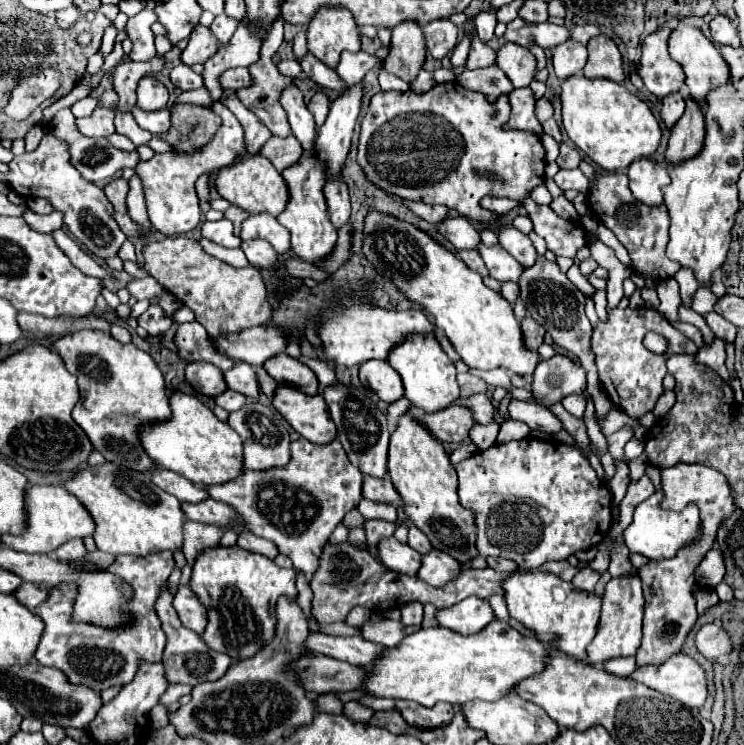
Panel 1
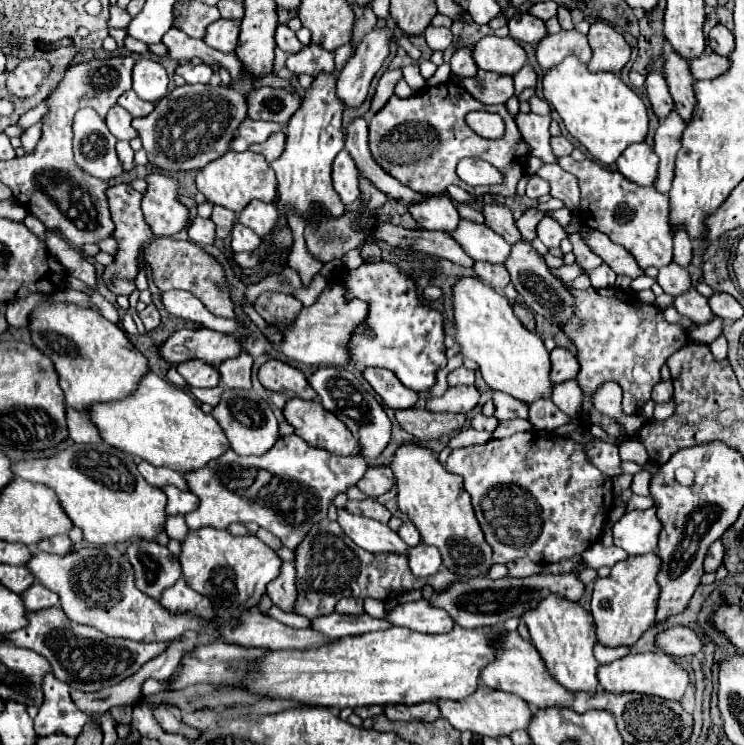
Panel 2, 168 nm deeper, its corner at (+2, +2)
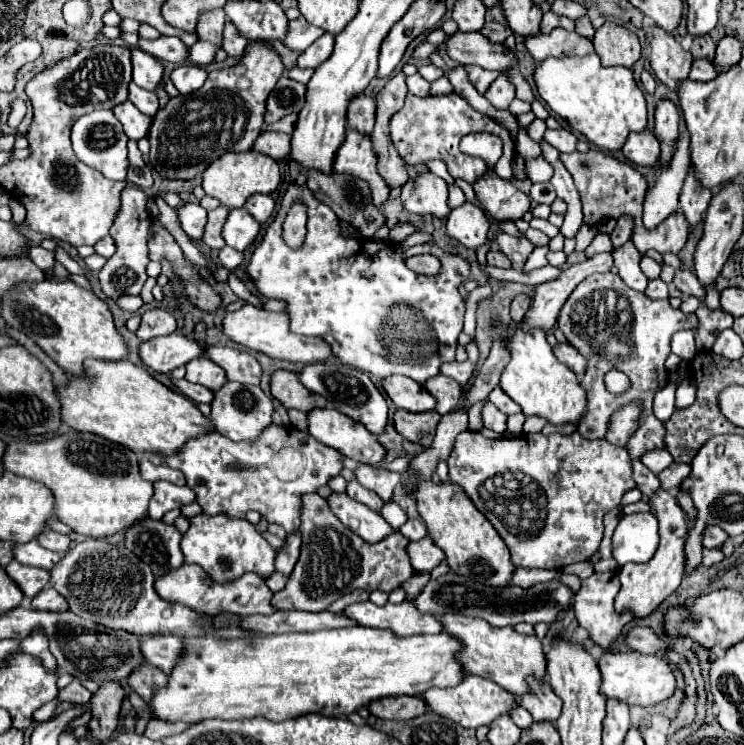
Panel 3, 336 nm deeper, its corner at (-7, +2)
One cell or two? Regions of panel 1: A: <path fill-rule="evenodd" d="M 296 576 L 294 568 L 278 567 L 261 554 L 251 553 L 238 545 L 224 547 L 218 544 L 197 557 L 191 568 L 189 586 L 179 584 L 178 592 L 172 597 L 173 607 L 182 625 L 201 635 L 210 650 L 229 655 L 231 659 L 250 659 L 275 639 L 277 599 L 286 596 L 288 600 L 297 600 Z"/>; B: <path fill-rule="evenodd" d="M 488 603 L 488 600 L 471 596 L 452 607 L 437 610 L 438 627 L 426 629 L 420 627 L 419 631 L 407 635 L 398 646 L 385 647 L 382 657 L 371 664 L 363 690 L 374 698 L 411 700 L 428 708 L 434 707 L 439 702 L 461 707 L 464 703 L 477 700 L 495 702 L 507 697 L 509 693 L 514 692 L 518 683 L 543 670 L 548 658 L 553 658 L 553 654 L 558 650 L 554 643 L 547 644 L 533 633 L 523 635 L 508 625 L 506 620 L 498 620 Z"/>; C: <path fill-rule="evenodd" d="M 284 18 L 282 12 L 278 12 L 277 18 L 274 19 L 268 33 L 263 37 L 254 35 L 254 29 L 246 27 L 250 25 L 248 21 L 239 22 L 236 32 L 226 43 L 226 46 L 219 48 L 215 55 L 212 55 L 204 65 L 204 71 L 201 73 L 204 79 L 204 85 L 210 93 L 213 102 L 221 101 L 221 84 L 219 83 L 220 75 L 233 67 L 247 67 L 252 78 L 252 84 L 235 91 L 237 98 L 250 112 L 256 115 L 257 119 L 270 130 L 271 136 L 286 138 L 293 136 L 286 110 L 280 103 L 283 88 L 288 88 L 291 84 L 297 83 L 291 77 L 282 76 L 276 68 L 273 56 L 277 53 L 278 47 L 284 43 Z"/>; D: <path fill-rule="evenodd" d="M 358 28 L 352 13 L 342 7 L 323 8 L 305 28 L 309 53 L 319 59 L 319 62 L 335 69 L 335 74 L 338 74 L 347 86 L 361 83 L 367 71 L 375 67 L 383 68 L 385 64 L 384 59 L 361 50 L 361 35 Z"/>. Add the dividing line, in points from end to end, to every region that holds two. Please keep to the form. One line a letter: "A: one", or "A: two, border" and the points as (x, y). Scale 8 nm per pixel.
A: two, border (189, 585), (189, 588), (206, 611), (207, 623), (201, 635)
B: two, border (496, 620), (492, 620), (481, 630), (469, 634), (459, 633), (445, 626), (438, 626)
C: two, border (263, 36), (258, 57), (246, 66)
D: two, border (360, 50), (345, 50), (339, 56), (335, 68)

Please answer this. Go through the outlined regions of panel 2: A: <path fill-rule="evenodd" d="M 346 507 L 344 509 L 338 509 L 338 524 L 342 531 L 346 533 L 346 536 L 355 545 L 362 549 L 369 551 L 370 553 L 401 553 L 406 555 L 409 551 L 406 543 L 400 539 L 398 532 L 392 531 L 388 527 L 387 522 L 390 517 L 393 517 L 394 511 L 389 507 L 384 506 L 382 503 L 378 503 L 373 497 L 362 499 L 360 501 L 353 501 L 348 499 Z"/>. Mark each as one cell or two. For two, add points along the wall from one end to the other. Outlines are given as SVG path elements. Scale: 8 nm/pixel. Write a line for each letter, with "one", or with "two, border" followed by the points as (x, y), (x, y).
A: two, border (345, 507), (349, 512), (379, 520), (386, 524)

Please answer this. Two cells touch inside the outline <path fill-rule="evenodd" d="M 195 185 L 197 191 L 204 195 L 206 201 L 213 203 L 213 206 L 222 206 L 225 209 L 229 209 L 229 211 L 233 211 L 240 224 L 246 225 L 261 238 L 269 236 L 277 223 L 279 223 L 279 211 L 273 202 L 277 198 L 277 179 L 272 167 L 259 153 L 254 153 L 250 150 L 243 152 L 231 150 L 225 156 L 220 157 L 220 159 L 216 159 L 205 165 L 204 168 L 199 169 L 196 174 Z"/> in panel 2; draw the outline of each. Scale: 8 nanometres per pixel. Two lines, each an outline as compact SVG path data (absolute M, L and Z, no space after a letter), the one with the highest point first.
M250 150L243 152L230 151L225 156L216 159L204 168L199 169L195 178L197 191L202 193L206 201L213 206L222 206L236 215L252 200L265 203L277 198L277 179L272 167L259 153Z
M252 200L237 214L237 221L252 229L252 232L265 238L275 229L279 217L279 211L274 202L265 203L260 200Z

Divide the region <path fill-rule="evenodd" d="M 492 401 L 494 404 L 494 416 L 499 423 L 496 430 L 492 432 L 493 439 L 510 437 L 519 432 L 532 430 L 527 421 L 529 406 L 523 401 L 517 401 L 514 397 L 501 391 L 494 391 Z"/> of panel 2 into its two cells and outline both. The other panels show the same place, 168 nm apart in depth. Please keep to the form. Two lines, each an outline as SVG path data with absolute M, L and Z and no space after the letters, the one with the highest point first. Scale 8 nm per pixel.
M494 391L492 401L494 404L494 416L499 421L505 421L514 418L527 419L529 406L523 401L517 401L514 397L504 394L501 391Z
M514 418L505 421L499 421L496 430L491 434L493 439L502 439L528 430L532 430L532 426L530 423L528 423L527 419Z

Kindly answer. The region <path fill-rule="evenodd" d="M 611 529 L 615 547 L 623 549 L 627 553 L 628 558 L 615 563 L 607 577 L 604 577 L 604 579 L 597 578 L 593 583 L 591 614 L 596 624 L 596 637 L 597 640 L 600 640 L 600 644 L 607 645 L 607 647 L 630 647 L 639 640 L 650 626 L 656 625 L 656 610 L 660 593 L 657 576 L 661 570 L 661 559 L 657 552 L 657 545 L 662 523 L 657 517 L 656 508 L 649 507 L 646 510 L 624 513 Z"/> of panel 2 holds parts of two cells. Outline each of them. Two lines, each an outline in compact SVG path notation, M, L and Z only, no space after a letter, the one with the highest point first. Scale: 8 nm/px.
M649 507L649 509L646 510L635 510L624 513L624 515L614 523L611 529L615 547L623 549L628 556L638 556L657 550L662 523L657 517L656 508Z
M653 550L648 554L628 556L627 559L618 561L611 567L611 572L607 577L595 580L591 596L591 614L596 624L596 637L597 640L600 640L600 644L607 645L607 647L630 647L639 640L650 626L656 625L656 610L660 593L657 576L660 574L660 570L660 556L657 550Z

